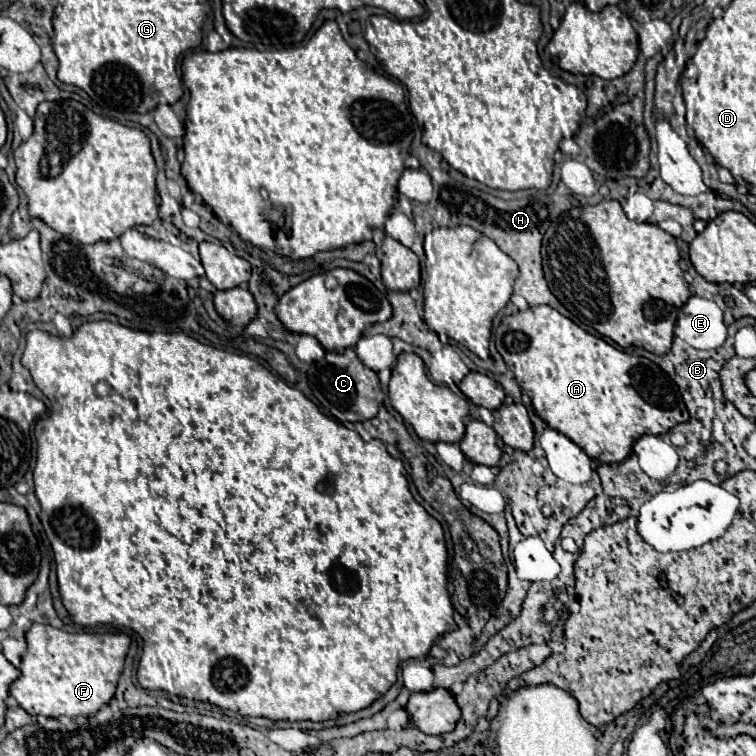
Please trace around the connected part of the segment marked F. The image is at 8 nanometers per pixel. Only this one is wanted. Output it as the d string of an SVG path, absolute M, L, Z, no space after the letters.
M32 624L26 632L28 650L22 656L20 678L12 682L10 694L28 714L58 716L92 716L114 696L130 638L118 634L70 634L46 624Z

